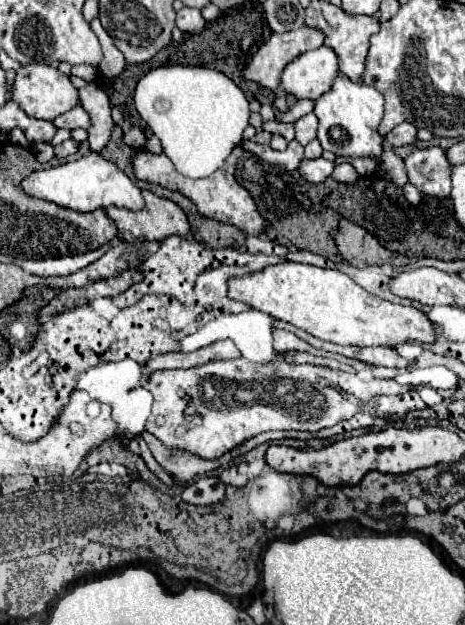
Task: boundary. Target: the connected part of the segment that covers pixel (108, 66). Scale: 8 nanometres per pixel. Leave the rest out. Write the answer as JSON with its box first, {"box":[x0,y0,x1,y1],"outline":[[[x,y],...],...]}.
{"box":[90,19,126,77],"outline":[[[100,19],[90,21],[90,27],[92,27],[92,31],[96,33],[96,37],[98,37],[100,45],[102,45],[102,51],[104,51],[104,59],[102,59],[102,63],[100,63],[100,67],[98,67],[100,73],[106,75],[106,77],[118,75],[118,73],[124,69],[124,65],[126,65],[124,55],[118,51],[118,47],[116,47],[114,41],[112,41],[112,37],[104,31],[104,27],[100,25]]]}

